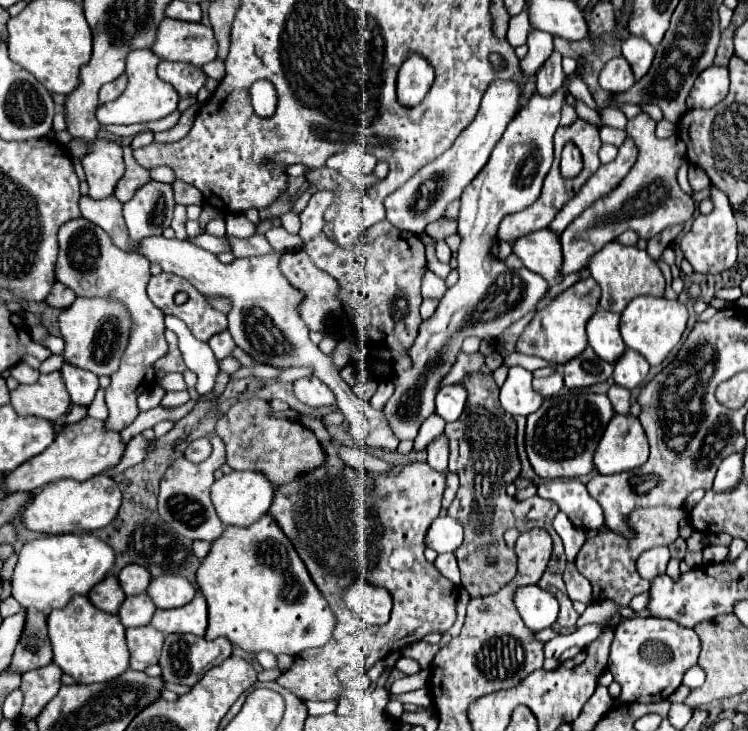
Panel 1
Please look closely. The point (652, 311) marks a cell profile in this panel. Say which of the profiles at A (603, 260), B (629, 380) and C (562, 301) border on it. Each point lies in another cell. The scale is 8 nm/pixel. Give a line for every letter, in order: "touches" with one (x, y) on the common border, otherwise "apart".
A: touches (640, 295)
B: touches (641, 354)
C: apart

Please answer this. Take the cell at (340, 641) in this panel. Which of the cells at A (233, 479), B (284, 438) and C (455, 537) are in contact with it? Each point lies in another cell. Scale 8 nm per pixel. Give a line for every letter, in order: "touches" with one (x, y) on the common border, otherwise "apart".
A: touches (272, 500)
B: touches (307, 471)
C: touches (427, 529)

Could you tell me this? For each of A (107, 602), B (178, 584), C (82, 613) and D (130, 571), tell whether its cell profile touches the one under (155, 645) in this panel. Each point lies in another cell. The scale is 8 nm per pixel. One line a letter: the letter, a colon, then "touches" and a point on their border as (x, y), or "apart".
A: apart
B: apart
C: touches (127, 648)
D: apart

